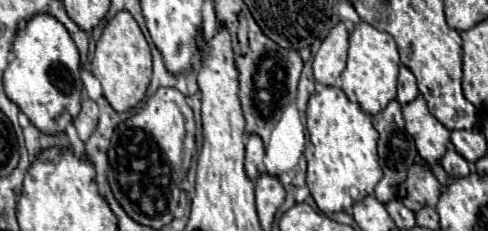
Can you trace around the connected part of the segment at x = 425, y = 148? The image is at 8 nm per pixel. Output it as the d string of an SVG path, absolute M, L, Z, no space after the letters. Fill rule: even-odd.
M417 96L415 102L403 108L405 128L413 136L419 156L427 166L435 166L447 152L451 144L451 132L427 110L423 96Z

